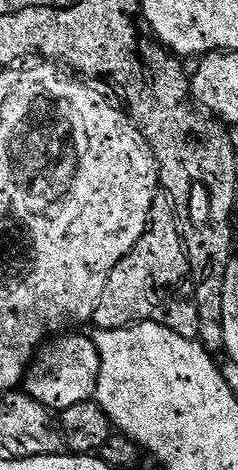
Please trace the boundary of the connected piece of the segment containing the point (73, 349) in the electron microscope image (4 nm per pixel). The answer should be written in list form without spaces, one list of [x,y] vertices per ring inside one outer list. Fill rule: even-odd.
[[[63,334],[38,349],[27,370],[25,391],[28,396],[41,402],[52,413],[61,414],[69,406],[91,400],[99,377],[99,355],[95,352],[94,339]]]

